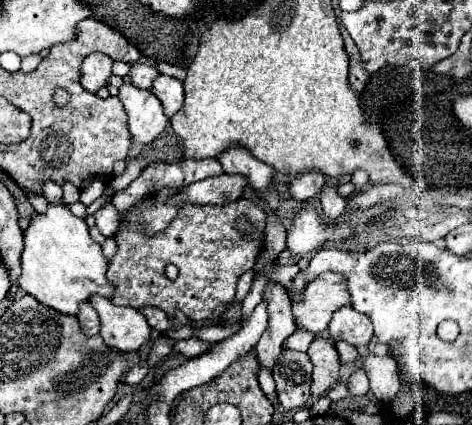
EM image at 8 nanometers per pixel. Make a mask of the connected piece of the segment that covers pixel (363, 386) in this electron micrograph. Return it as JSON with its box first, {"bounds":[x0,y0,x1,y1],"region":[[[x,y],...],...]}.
{"bounds":[348,366,370,396],"region":[[[360,366],[360,368],[356,368],[356,370],[352,372],[352,376],[348,378],[348,392],[350,392],[350,396],[364,396],[368,390],[370,390],[370,388],[368,388],[366,372],[364,372],[364,368]]]}

